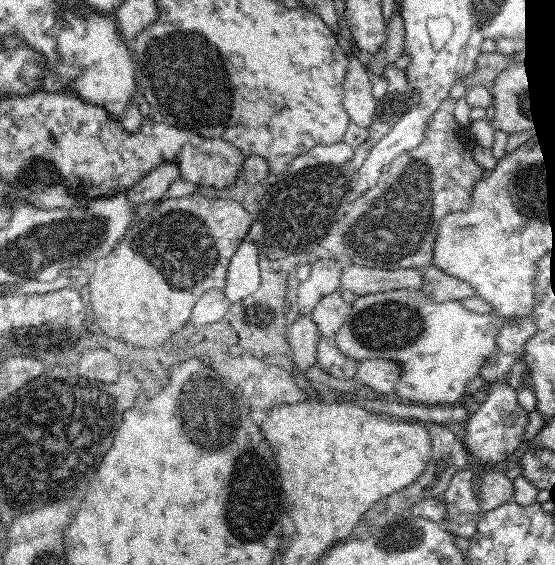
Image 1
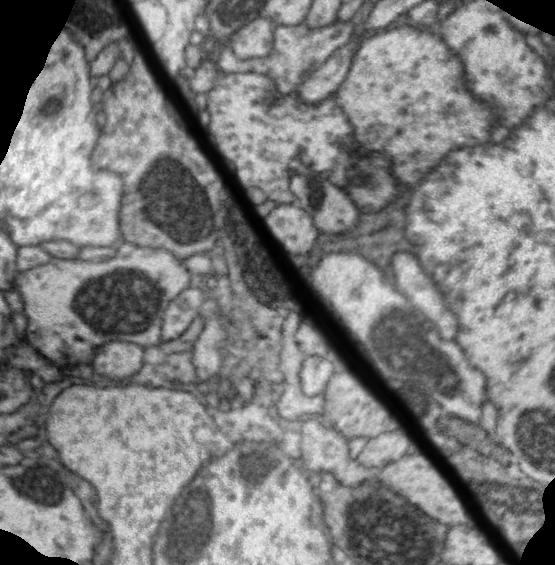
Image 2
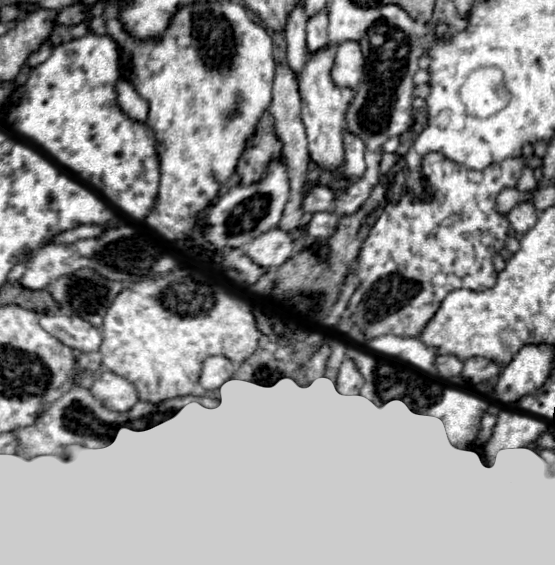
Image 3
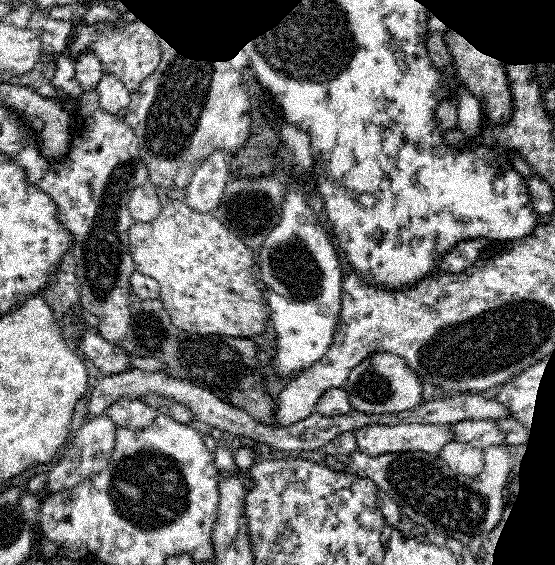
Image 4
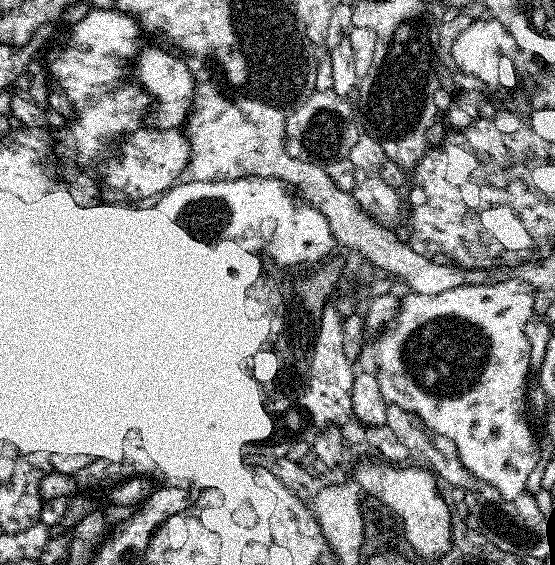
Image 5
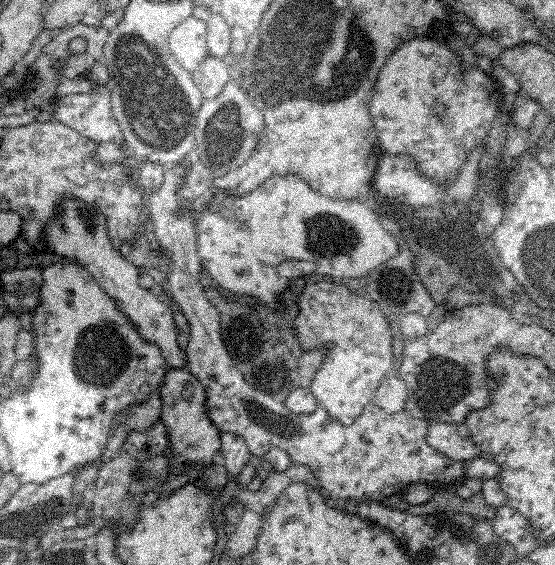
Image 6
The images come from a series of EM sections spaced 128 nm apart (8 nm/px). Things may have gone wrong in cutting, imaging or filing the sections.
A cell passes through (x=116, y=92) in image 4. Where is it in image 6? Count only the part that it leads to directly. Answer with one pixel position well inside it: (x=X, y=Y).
(x=451, y=440)

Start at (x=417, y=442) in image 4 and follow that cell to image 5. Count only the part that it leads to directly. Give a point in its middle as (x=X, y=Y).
(x=381, y=202)

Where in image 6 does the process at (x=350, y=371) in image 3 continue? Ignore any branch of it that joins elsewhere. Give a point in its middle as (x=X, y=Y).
(x=192, y=438)

